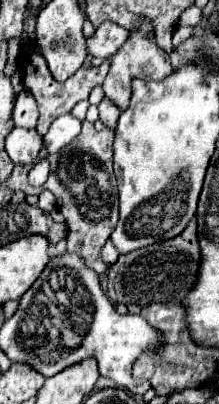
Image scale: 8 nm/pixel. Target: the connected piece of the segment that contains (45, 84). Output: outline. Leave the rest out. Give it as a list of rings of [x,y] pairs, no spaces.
[[[36,42],[24,44],[24,54],[34,54],[34,56],[24,56],[24,60],[30,60],[30,69],[23,70],[22,84],[24,84],[24,88],[34,96],[34,100],[36,100],[36,104],[38,104],[40,118],[38,118],[38,128],[36,128],[36,130],[38,130],[38,134],[42,134],[42,136],[48,132],[48,126],[50,126],[60,114],[70,112],[76,102],[86,100],[88,94],[90,94],[90,90],[92,90],[96,84],[102,84],[102,82],[104,82],[104,76],[106,76],[106,72],[108,72],[108,62],[104,62],[104,64],[98,66],[98,68],[90,68],[90,70],[80,68],[72,78],[68,78],[68,80],[62,84],[62,82],[56,82],[56,80],[52,78],[52,74],[50,74],[50,70],[48,70],[48,64],[44,62],[42,50],[40,50],[40,46],[38,46]]]

